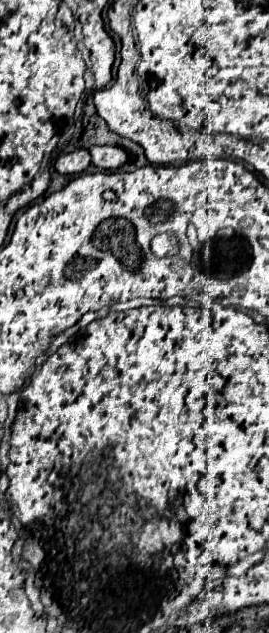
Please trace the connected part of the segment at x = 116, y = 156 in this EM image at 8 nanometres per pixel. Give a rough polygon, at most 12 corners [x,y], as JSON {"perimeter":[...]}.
{"perimeter":[[90,146],[92,164],[116,170],[126,162],[118,146]]}

